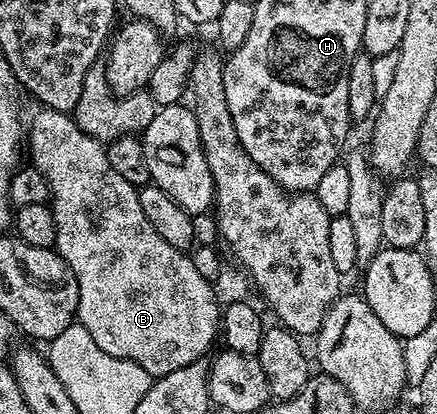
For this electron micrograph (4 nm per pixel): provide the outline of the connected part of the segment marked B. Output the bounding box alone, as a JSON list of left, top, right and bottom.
[26,107,222,379]

